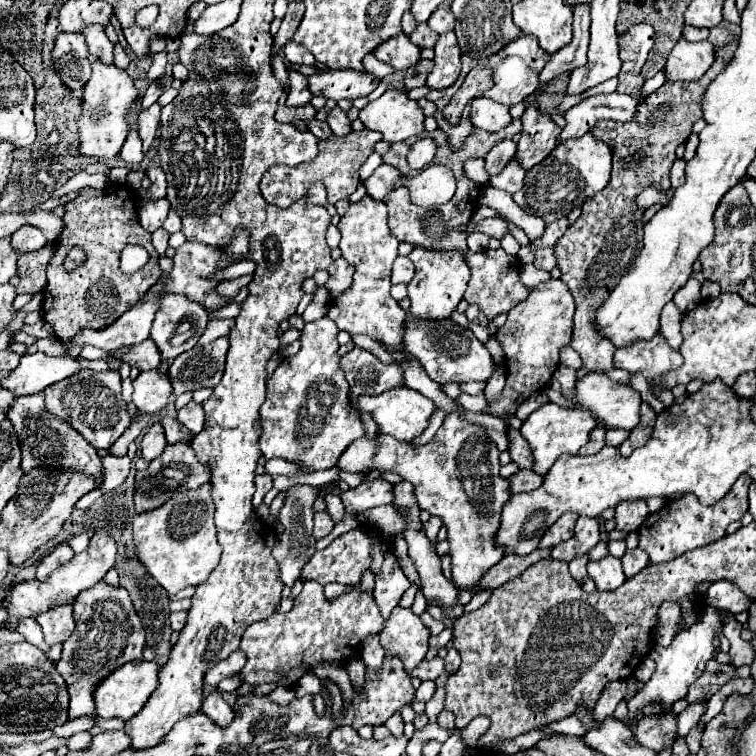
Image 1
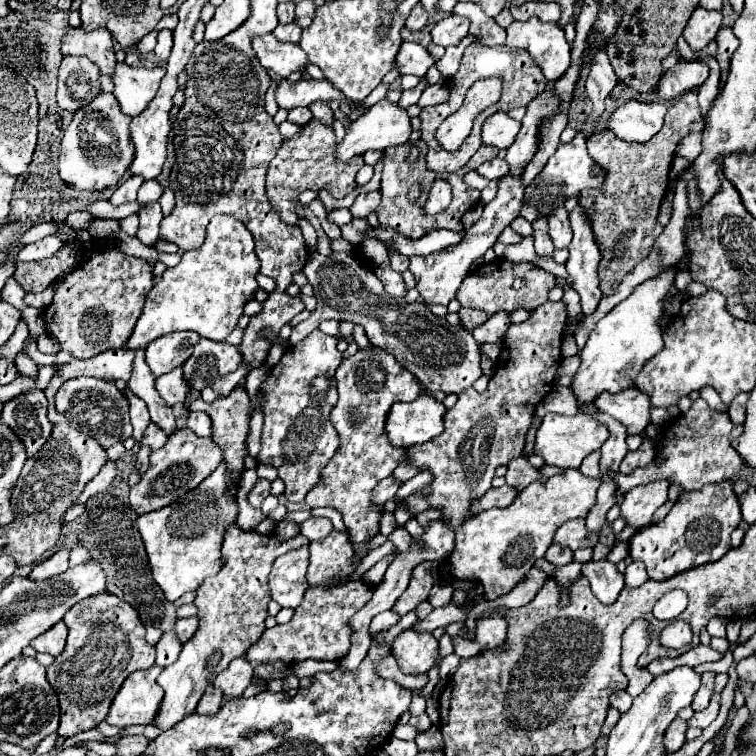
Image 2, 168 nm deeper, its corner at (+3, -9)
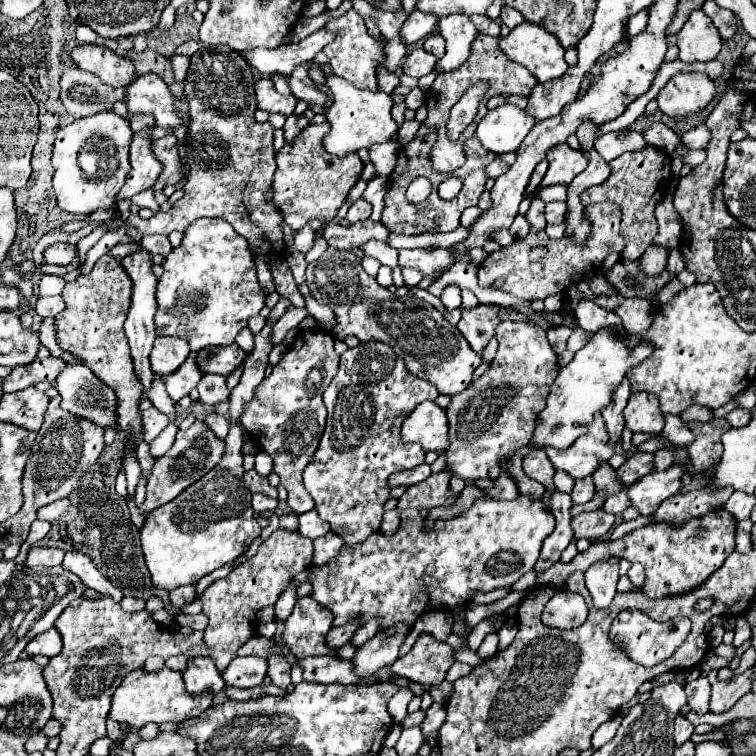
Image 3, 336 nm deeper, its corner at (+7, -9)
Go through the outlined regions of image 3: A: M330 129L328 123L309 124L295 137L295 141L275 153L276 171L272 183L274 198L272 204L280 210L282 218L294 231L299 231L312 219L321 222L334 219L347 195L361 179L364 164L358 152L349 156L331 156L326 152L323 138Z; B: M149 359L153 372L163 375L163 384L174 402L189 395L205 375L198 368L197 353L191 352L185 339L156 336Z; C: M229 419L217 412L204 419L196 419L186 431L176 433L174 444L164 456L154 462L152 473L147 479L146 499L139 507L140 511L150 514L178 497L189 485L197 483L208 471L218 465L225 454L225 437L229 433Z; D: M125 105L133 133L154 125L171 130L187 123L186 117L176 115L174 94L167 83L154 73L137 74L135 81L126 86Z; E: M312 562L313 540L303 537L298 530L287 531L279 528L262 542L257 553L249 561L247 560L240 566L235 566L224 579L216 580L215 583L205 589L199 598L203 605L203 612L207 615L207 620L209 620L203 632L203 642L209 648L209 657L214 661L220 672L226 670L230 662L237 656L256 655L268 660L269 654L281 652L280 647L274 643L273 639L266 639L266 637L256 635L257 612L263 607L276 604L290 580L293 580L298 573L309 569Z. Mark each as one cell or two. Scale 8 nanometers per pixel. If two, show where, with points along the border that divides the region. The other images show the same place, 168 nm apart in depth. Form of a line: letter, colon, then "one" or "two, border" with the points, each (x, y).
A: one
B: two, border (191, 352), (175, 370), (163, 375)
C: two, border (203, 419), (207, 426), (224, 440)
D: two, border (130, 116), (136, 112), (149, 113), (154, 118), (155, 124)
E: two, border (255, 635), (249, 638), (236, 651), (237, 655)

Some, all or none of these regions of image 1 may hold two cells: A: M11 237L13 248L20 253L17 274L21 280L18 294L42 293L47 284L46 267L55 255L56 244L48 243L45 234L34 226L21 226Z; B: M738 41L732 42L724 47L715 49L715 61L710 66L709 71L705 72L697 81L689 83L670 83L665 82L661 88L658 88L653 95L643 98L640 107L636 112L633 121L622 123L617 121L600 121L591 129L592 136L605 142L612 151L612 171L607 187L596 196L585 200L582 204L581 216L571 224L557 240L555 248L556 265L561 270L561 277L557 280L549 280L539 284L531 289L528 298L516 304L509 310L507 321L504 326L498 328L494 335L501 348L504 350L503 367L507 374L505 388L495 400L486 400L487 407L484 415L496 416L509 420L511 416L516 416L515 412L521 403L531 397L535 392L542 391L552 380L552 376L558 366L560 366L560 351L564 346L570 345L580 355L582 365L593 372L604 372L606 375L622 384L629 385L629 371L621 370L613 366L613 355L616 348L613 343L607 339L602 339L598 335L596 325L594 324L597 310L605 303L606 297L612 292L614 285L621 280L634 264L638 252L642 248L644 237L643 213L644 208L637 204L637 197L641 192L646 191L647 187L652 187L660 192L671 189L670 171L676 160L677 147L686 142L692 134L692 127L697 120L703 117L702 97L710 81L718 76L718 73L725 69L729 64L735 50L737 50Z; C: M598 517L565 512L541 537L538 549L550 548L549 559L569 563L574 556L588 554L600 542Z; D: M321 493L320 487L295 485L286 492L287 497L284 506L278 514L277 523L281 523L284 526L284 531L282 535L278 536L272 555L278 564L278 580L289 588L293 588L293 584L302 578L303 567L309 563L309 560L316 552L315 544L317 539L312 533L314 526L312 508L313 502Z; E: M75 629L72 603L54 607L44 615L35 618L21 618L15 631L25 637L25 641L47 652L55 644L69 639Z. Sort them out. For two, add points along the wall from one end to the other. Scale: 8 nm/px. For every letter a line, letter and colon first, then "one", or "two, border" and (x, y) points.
A: two, border (48, 243), (34, 251), (20, 253)
B: two, border (560, 279), (570, 291), (574, 304), (570, 344)
C: two, border (580, 516), (574, 525), (573, 536), (561, 541), (551, 549)
D: one
E: two, border (37, 619), (36, 621), (42, 631), (44, 641), (49, 646)

